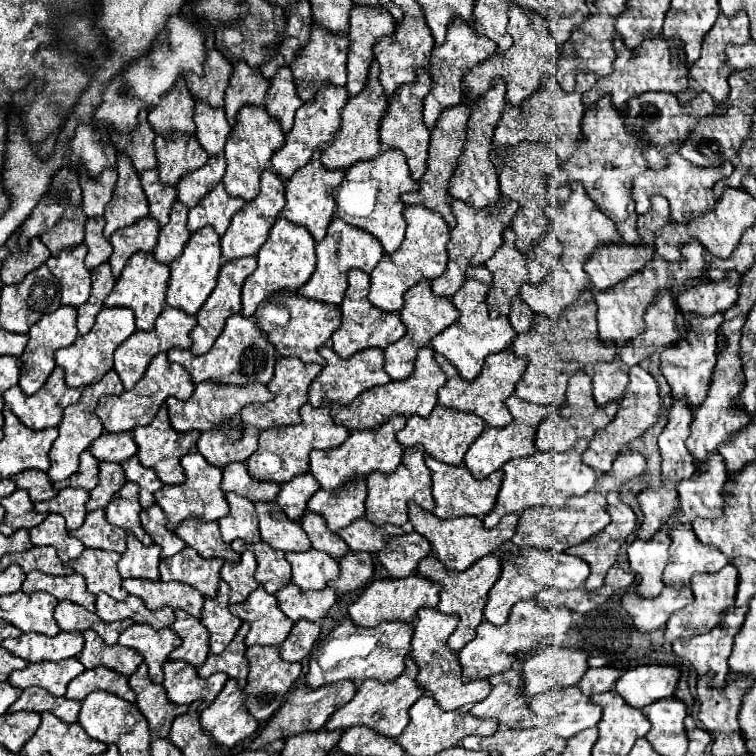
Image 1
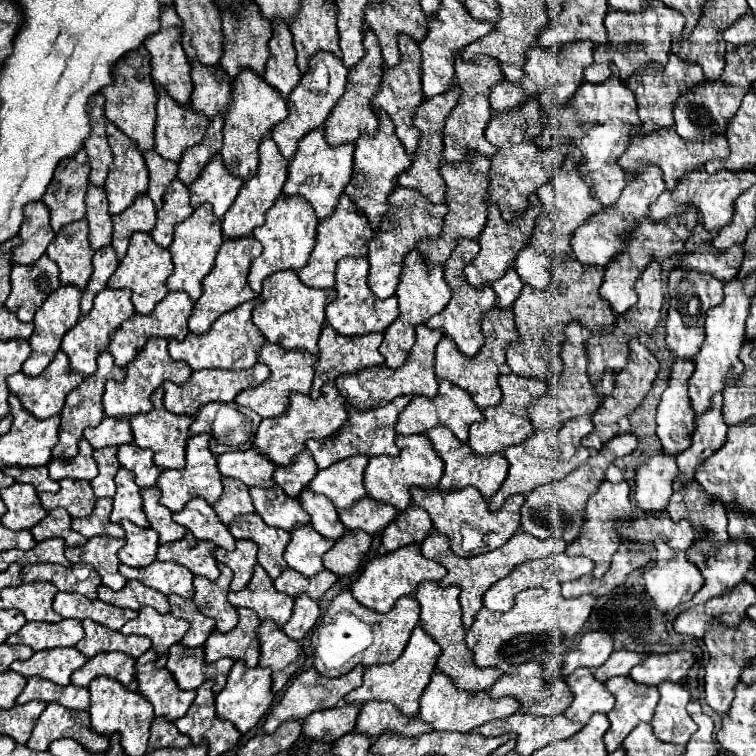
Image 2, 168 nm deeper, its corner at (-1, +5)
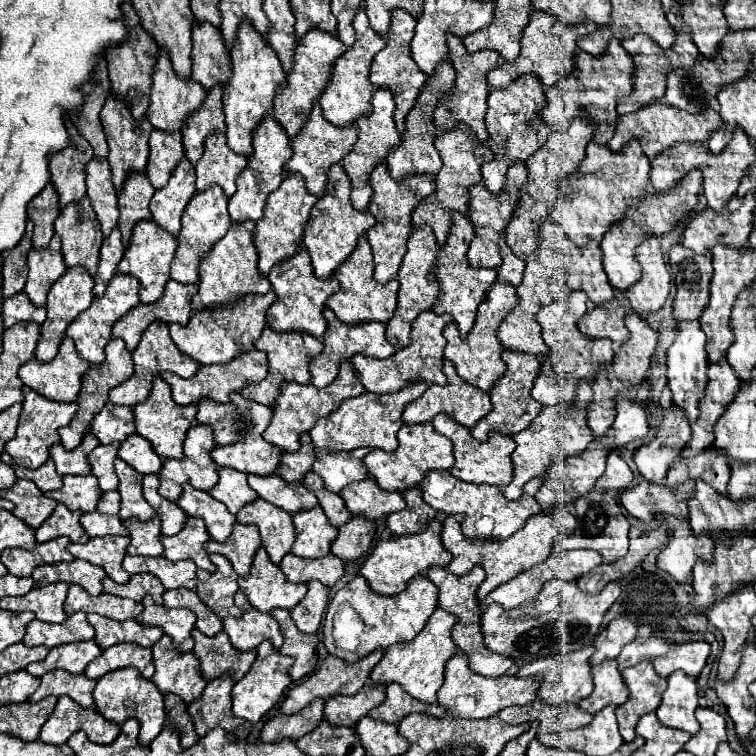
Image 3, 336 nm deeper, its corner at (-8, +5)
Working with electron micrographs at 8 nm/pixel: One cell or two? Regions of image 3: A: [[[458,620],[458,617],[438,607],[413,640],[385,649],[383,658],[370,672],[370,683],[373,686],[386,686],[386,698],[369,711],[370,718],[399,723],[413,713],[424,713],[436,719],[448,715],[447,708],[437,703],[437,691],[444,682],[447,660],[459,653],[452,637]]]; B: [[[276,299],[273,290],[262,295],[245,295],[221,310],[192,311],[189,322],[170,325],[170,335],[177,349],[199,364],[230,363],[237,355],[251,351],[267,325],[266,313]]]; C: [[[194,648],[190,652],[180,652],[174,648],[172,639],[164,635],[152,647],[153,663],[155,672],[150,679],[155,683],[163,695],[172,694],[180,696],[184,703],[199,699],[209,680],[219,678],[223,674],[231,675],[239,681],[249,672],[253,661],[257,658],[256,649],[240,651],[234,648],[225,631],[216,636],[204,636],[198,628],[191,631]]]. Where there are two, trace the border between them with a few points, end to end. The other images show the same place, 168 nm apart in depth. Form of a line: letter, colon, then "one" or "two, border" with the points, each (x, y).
A: two, border (386, 686), (395, 682), (413, 698), (421, 702), (436, 703)
B: one
C: two, border (191, 651), (198, 658), (200, 672), (207, 681)

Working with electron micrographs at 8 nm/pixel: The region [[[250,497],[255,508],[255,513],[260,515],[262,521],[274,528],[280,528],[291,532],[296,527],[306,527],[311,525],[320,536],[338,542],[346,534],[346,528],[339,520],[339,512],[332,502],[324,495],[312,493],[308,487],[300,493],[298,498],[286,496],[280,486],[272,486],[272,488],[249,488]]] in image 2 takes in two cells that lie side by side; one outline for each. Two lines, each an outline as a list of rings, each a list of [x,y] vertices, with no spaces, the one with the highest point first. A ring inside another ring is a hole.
[[[280,486],[272,488],[249,488],[255,513],[262,521],[274,528],[291,532],[296,527],[311,525],[310,515],[296,498],[286,496]]]
[[[308,487],[300,493],[298,501],[310,515],[311,526],[331,542],[338,542],[346,534],[346,528],[339,520],[339,512],[324,495],[312,493]]]

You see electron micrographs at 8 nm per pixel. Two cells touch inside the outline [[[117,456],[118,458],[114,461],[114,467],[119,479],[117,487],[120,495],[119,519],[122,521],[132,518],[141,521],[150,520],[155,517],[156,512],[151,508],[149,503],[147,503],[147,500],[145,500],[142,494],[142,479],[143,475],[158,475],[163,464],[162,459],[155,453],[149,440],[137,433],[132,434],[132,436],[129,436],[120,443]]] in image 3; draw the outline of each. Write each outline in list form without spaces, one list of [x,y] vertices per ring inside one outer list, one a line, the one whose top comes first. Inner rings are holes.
[[[137,433],[132,434],[120,443],[117,456],[142,475],[158,475],[163,464],[149,440]]]
[[[121,458],[115,459],[114,467],[119,479],[117,487],[120,495],[119,519],[125,521],[136,518],[146,521],[155,517],[155,510],[142,494],[143,475],[135,468],[128,466]]]

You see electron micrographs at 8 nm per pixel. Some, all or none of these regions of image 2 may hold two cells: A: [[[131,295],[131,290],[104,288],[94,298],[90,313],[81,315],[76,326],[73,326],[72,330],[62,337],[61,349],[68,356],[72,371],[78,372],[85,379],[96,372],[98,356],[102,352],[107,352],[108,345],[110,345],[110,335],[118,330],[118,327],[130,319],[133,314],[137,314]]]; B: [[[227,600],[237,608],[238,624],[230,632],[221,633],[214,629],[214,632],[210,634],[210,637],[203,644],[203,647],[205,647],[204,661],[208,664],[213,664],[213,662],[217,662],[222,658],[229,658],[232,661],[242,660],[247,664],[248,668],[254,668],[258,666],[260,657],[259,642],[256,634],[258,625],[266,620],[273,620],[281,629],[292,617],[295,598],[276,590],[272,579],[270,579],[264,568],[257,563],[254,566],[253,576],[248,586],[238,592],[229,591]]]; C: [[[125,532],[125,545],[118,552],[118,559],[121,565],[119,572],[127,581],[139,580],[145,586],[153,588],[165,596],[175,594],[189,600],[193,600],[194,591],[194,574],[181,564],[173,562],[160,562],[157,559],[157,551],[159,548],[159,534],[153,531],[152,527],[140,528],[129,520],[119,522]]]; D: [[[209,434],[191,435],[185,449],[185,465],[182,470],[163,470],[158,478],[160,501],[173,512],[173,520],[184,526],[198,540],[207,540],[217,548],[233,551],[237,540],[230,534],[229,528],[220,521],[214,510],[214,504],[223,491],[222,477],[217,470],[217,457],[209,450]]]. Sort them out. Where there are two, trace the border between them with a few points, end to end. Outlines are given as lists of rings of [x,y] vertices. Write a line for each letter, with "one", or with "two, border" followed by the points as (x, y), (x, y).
A: one
B: two, border (237, 608), (249, 607), (261, 621)
C: two, border (157, 559), (144, 567), (132, 567), (124, 563), (121, 564)
D: two, border (212, 507), (202, 497), (197, 496), (192, 497), (178, 511), (173, 513)

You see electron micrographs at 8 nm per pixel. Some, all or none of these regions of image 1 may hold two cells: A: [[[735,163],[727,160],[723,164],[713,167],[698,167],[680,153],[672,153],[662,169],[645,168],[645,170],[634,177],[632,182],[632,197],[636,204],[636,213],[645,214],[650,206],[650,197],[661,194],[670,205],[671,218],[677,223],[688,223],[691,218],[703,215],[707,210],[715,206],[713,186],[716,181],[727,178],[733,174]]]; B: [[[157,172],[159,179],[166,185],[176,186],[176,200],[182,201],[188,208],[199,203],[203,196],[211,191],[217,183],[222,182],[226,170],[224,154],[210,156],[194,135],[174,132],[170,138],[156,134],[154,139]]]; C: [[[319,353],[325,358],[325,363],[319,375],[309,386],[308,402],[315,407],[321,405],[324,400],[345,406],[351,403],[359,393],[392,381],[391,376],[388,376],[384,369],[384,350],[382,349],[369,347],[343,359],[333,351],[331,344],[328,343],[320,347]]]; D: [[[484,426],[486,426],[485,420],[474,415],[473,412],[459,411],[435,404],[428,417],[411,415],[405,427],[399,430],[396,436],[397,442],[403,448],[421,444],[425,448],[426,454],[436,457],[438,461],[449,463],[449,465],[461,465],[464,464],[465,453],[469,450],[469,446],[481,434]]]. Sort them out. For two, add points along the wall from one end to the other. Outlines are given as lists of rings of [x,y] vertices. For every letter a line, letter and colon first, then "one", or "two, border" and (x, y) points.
A: one
B: two, border (210, 156), (201, 166), (188, 170), (178, 180), (176, 186)
C: one
D: one

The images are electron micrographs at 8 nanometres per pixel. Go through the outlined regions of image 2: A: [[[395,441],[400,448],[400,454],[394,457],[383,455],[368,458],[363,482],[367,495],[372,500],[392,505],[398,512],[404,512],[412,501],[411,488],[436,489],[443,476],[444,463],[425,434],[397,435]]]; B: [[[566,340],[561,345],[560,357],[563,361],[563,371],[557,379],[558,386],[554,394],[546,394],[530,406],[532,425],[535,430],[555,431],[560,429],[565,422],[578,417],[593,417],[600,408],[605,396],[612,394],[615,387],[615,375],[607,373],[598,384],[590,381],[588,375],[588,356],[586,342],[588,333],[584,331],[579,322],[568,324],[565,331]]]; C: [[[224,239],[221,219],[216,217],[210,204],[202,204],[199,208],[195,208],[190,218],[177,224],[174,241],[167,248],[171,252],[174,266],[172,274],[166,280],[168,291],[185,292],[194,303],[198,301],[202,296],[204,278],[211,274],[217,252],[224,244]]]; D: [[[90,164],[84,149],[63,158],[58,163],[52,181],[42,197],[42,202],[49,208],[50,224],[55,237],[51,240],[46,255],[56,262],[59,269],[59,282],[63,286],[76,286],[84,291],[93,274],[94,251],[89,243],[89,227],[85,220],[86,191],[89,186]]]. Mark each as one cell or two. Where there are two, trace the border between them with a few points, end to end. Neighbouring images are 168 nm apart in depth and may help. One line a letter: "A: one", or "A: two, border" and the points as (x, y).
A: one
B: one
C: one
D: two, border (84, 219), (67, 223), (60, 231), (55, 233)

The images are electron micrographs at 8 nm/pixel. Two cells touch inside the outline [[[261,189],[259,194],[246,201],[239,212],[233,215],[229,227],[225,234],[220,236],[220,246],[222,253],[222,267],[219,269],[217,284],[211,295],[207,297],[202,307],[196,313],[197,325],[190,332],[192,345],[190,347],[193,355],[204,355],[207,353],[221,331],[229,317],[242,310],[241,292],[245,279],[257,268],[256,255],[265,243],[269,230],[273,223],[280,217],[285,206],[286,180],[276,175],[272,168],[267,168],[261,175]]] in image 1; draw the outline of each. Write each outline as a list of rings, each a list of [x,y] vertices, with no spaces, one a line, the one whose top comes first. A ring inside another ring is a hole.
[[[271,167],[263,171],[260,180],[261,189],[259,194],[251,201],[244,203],[241,210],[233,215],[225,234],[220,236],[223,261],[238,259],[238,257],[256,256],[263,243],[265,243],[273,223],[280,217],[281,211],[285,206],[286,180],[276,175]]]
[[[256,256],[238,257],[238,259],[226,260],[222,262],[217,276],[217,284],[211,295],[207,297],[202,307],[196,313],[197,325],[190,332],[192,345],[190,347],[193,355],[204,355],[207,353],[221,331],[229,317],[242,310],[241,292],[245,279],[257,268]]]

